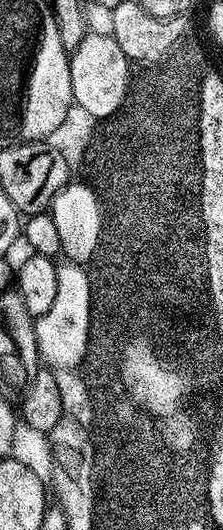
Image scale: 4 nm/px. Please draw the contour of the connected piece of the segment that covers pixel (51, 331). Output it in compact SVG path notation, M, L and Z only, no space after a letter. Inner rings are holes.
M81 265L58 266L56 300L46 314L37 315L34 332L41 361L47 367L73 370L80 366L83 343L90 340L90 276Z

